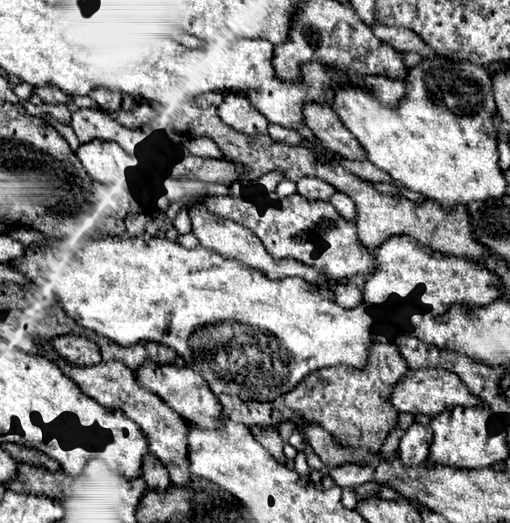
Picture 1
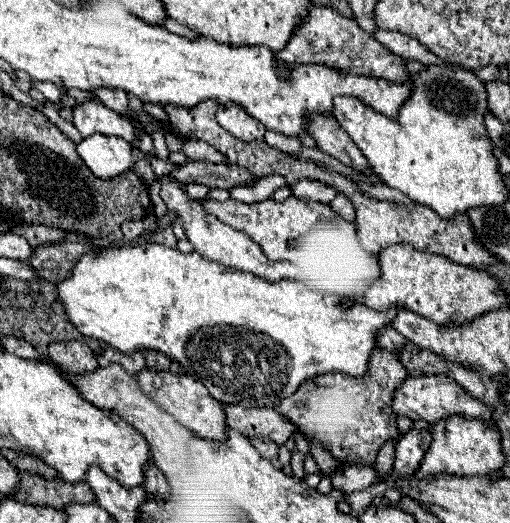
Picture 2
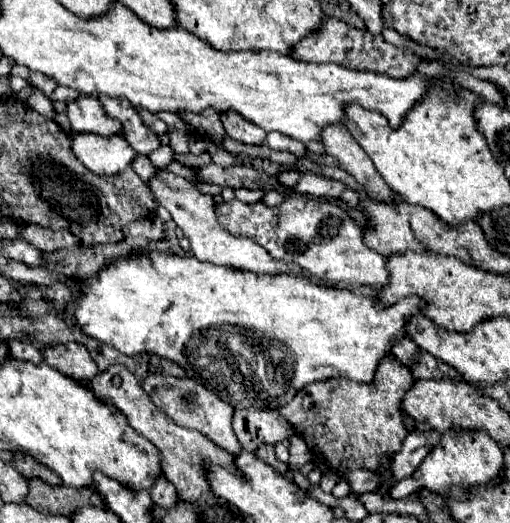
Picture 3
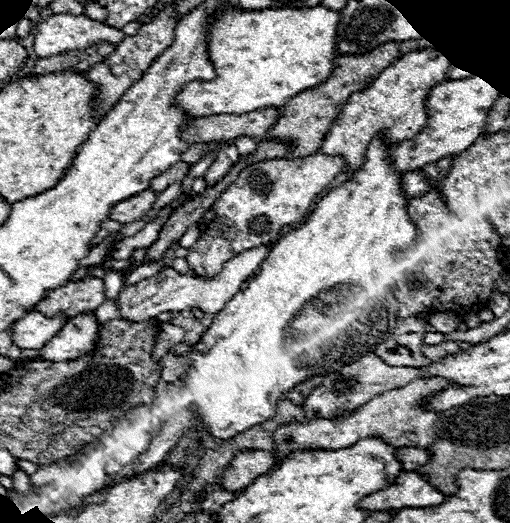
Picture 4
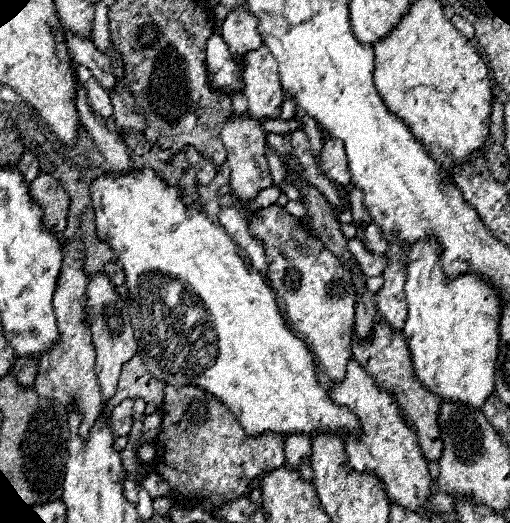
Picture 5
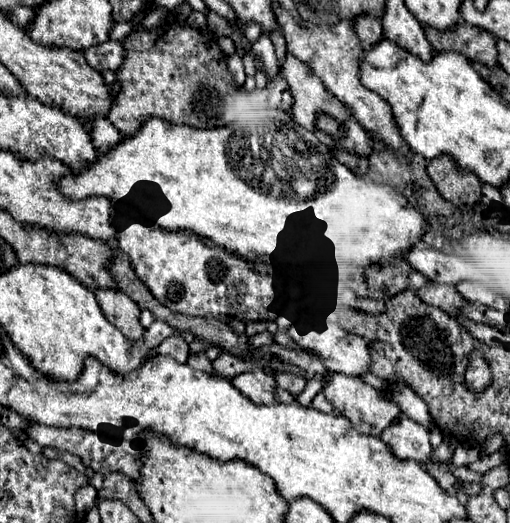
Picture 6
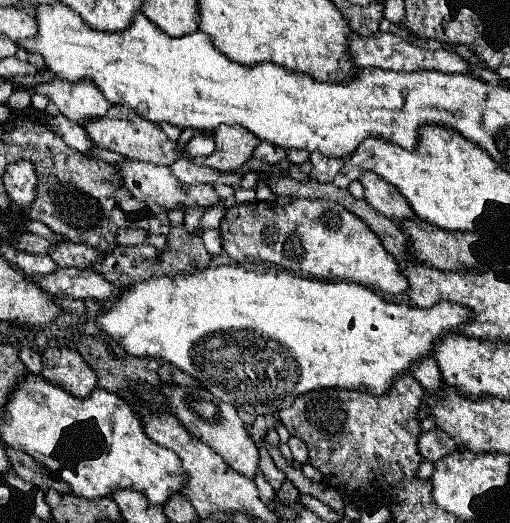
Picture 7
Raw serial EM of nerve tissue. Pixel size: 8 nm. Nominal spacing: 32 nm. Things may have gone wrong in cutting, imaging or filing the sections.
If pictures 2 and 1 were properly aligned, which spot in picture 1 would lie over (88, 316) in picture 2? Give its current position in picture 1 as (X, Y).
(91, 311)

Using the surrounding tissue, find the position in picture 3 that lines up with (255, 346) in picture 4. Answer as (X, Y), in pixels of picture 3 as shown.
(189, 308)

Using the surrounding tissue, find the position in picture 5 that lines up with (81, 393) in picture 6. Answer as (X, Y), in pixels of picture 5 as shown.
(473, 264)

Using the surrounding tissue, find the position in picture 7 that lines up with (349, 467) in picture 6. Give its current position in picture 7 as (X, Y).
(134, 71)

